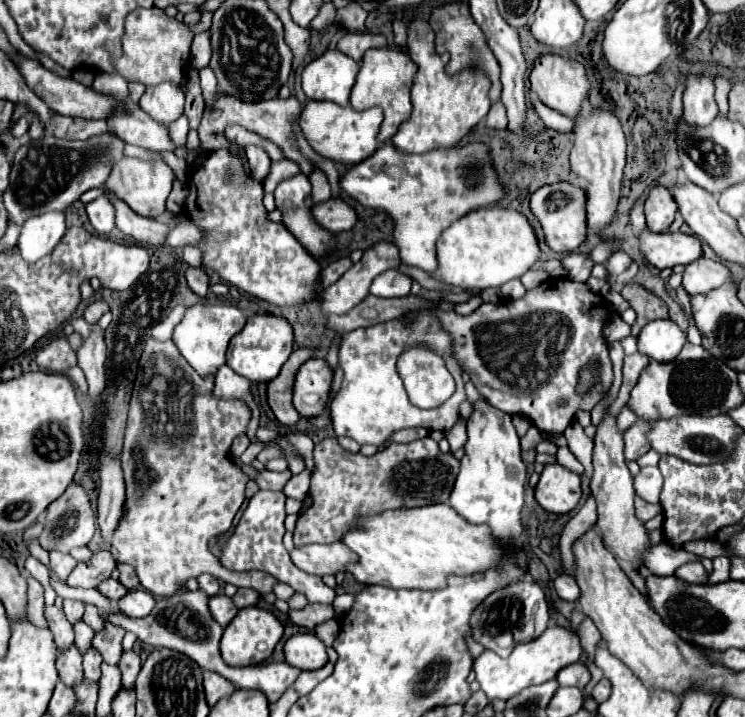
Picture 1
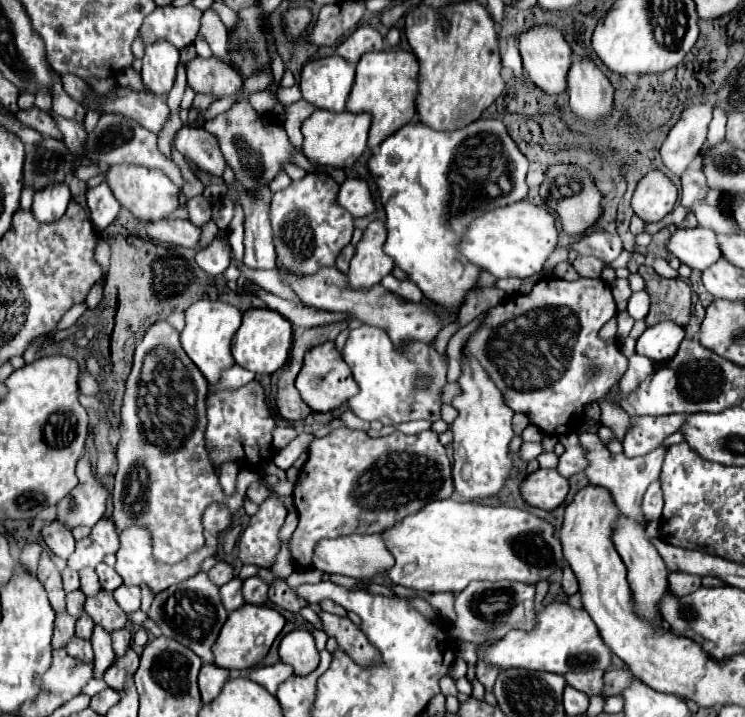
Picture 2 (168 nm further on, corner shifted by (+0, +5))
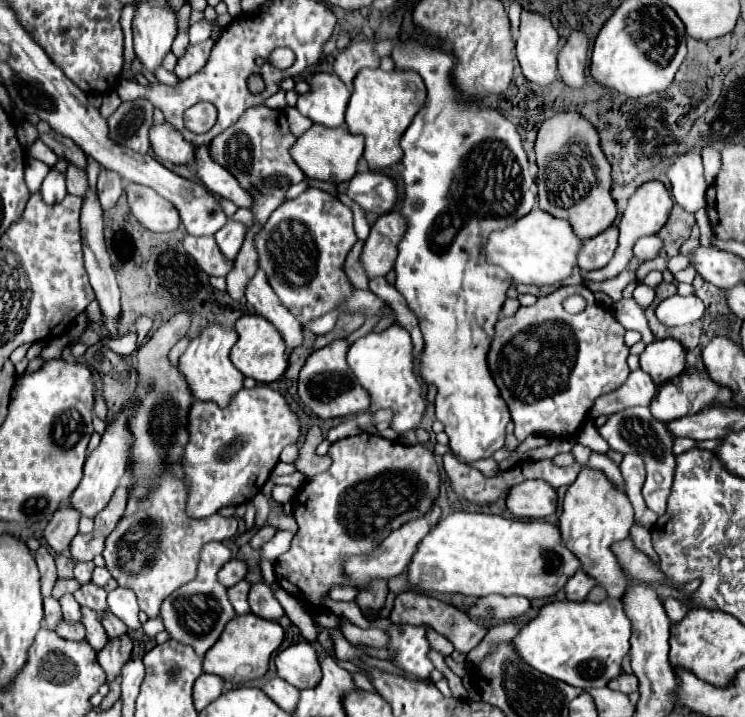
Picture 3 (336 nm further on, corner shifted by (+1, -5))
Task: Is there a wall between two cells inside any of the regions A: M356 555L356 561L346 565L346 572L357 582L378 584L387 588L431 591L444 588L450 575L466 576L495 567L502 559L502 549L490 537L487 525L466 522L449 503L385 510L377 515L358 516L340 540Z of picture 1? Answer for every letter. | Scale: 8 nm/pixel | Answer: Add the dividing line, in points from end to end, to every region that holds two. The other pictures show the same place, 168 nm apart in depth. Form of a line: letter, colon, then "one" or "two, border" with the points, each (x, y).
A: one

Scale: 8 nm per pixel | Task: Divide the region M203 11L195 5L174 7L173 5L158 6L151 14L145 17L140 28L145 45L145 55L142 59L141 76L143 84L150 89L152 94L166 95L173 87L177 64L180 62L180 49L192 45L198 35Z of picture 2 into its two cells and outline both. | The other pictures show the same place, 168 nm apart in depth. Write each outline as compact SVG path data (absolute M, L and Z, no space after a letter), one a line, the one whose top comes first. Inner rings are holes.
M192 4L158 6L145 17L139 33L145 46L167 40L180 50L192 45L199 32L202 15L203 11Z
M158 40L146 45L142 59L141 76L143 84L152 94L166 95L173 87L180 50L167 40Z

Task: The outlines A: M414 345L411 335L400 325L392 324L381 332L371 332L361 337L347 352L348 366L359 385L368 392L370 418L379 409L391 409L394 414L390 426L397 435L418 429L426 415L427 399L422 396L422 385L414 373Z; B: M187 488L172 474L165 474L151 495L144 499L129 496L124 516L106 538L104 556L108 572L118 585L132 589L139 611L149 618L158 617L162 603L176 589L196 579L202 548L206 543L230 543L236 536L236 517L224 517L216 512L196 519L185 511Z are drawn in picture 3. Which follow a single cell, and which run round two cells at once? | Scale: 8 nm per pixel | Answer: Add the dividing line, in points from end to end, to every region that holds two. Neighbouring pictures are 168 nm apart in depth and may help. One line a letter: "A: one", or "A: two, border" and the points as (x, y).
A: one
B: one

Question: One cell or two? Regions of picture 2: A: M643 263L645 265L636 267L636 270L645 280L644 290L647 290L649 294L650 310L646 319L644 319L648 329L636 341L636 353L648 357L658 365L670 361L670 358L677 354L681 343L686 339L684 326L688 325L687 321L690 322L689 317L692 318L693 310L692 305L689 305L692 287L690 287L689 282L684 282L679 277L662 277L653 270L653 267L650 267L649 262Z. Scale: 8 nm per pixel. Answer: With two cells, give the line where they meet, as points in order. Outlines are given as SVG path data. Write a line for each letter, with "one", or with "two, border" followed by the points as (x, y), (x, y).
A: two, border (648, 326), (657, 321), (668, 319), (683, 327)

